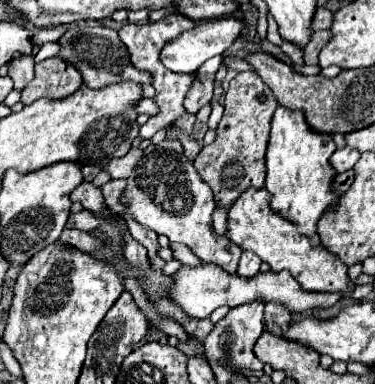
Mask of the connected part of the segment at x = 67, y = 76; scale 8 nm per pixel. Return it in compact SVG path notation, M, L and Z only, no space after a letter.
M49 58L35 66L35 80L21 92L21 102L31 104L39 98L61 100L75 94L81 88L81 76L71 64Z

